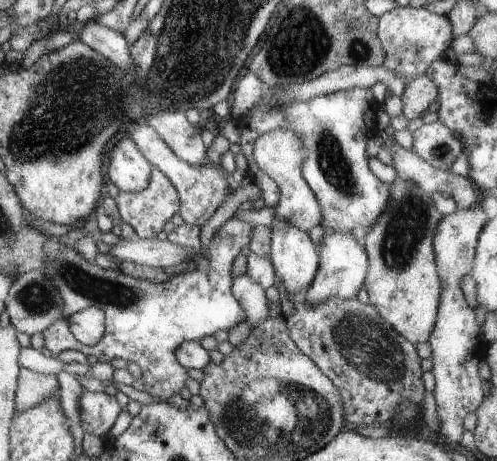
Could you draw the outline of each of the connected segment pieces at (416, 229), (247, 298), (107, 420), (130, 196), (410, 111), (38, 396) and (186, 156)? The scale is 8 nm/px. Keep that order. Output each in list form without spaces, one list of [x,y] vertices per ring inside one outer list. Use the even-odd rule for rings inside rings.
[[[397,176],[388,186],[390,204],[362,242],[369,258],[365,278],[368,302],[414,346],[429,344],[441,295],[433,238],[443,216],[436,210],[431,194],[408,181]]]
[[[248,273],[233,277],[231,288],[234,298],[241,304],[248,324],[253,328],[270,318],[270,303],[262,288]]]
[[[85,386],[80,394],[80,426],[84,434],[94,434],[104,438],[112,428],[116,418],[124,415],[124,410],[114,395],[105,391],[88,391]]]
[[[153,167],[149,185],[137,193],[120,191],[115,198],[121,220],[127,222],[135,230],[137,238],[156,239],[157,234],[162,232],[164,225],[179,212],[179,196],[173,182],[161,170]]]
[[[424,74],[406,84],[401,97],[403,114],[410,122],[415,118],[423,117],[428,110],[434,108],[437,86],[428,75]]]
[[[21,367],[15,394],[15,413],[21,414],[28,407],[36,406],[58,390],[60,387],[57,375],[35,373]]]
[[[160,111],[145,117],[150,125],[170,146],[173,153],[184,162],[201,165],[208,161],[207,149],[202,143],[201,133],[186,119],[182,111]]]

